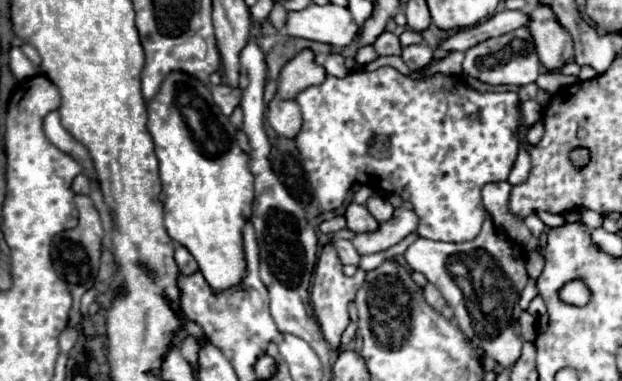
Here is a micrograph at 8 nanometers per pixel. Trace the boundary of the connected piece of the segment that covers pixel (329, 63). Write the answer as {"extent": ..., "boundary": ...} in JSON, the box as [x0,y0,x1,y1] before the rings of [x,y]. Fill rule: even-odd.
{"extent":[324,54,348,78],"boundary":[[[328,54],[324,60],[324,70],[336,78],[344,78],[348,74],[346,66],[344,66],[344,58],[340,54]]]}

